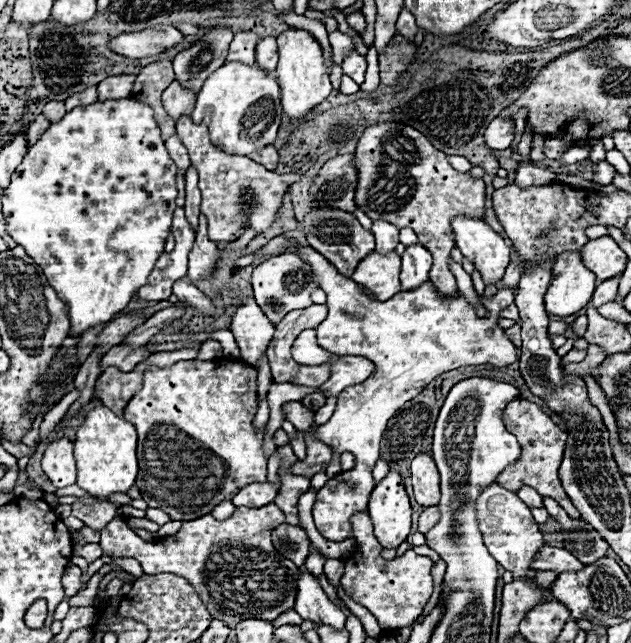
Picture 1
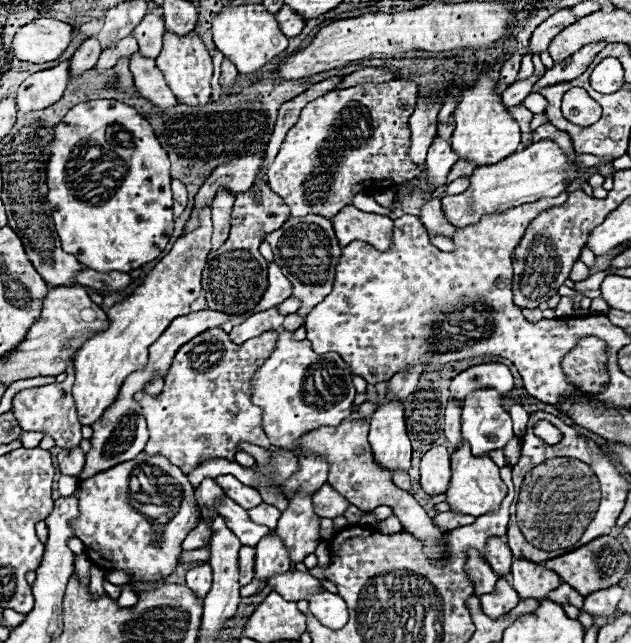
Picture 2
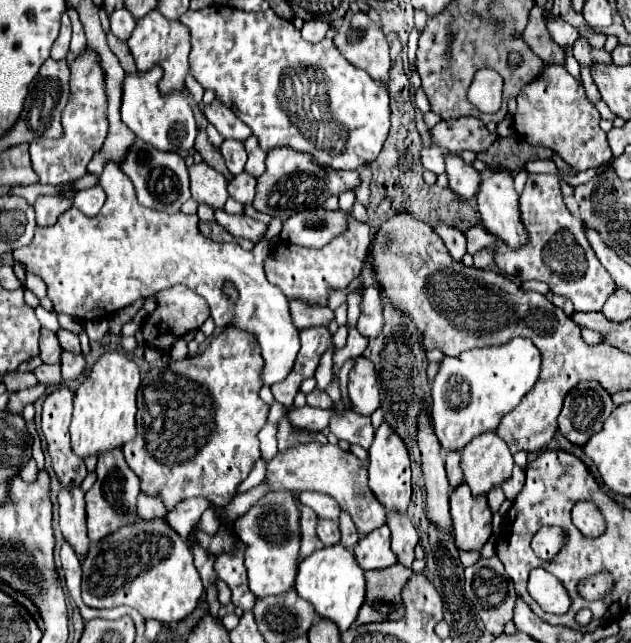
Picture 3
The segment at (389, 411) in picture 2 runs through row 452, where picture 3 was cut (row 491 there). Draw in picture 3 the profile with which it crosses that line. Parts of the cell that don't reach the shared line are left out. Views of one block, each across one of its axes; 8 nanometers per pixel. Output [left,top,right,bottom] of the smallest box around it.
[368,422,412,512]

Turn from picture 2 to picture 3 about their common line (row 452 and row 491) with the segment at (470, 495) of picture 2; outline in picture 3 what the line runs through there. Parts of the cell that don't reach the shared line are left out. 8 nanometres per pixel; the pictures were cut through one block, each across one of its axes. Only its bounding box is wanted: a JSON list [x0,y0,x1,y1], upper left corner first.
[450,482,492,550]

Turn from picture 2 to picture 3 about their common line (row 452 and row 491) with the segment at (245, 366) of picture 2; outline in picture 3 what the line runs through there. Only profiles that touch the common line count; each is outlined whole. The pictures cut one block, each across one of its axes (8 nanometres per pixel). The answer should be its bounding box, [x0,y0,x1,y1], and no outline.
[122,326,268,510]

